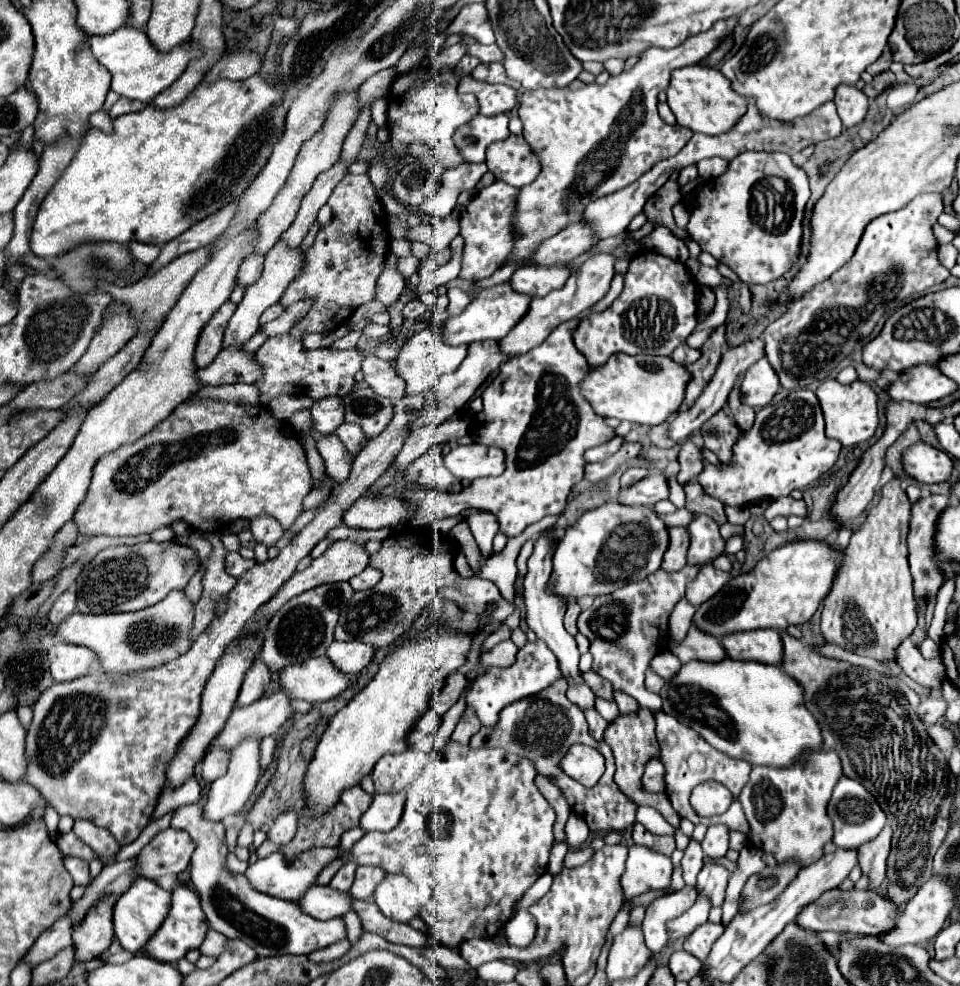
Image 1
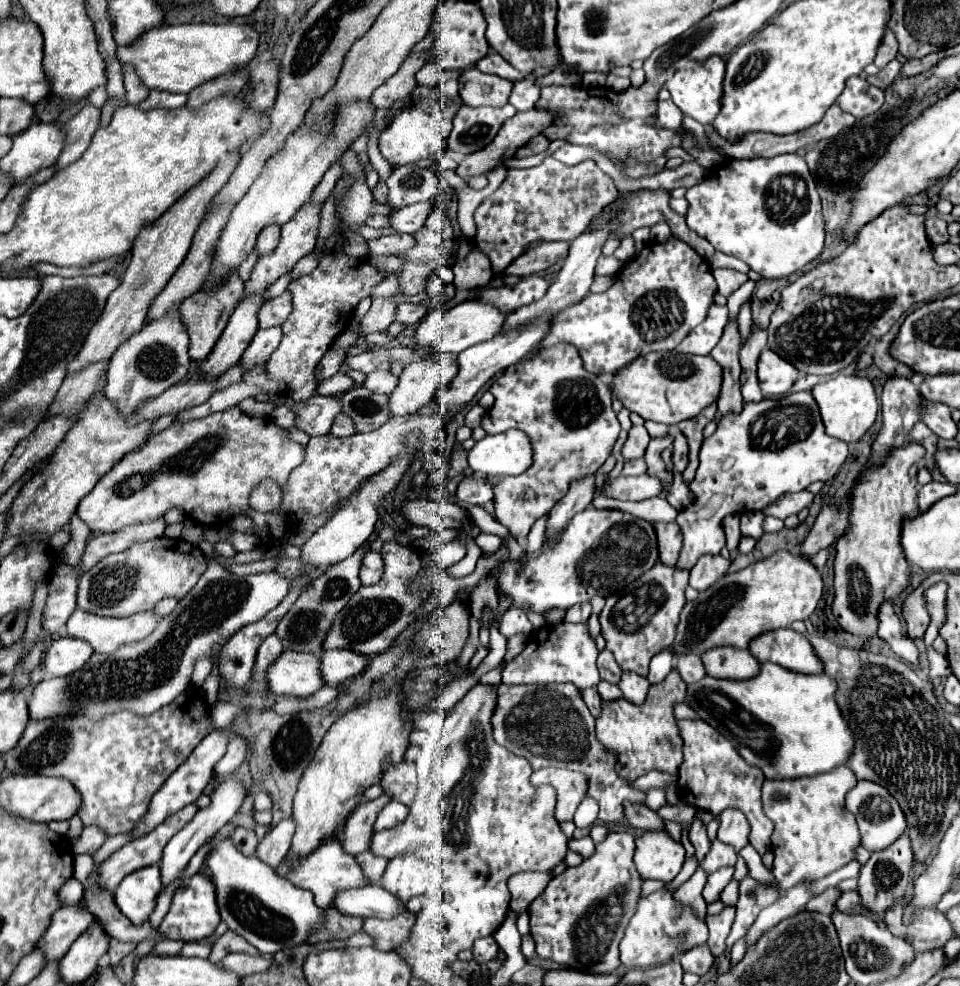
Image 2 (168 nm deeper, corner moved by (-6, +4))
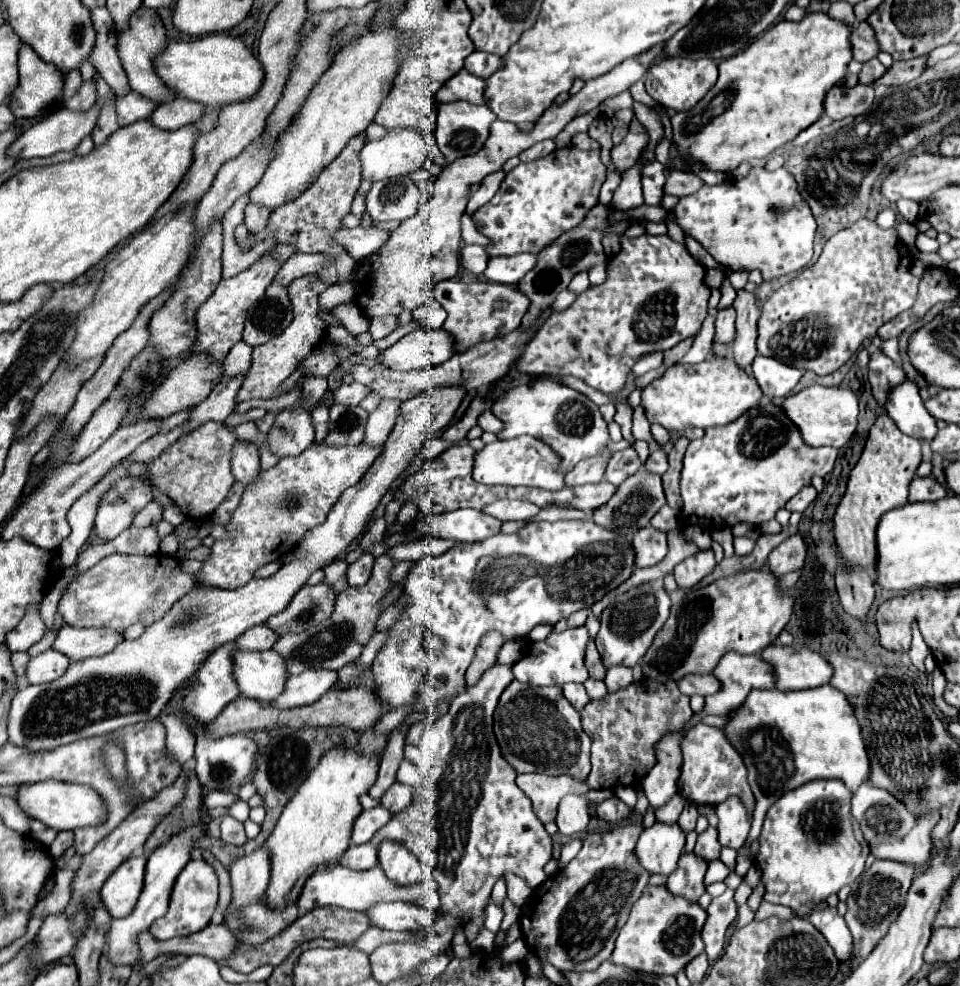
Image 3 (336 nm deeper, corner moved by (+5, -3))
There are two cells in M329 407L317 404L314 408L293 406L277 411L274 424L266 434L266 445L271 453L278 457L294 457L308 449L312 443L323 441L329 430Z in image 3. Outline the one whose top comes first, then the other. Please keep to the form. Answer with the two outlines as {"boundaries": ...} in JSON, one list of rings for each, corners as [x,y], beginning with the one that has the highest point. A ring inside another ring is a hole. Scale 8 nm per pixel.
{"boundaries":[[[[317,404],[317,406],[310,409],[310,415],[315,430],[315,442],[321,442],[329,430],[329,407]]],[[[296,405],[277,411],[274,424],[265,434],[266,445],[274,455],[281,458],[300,455],[315,443],[310,409]]]]}

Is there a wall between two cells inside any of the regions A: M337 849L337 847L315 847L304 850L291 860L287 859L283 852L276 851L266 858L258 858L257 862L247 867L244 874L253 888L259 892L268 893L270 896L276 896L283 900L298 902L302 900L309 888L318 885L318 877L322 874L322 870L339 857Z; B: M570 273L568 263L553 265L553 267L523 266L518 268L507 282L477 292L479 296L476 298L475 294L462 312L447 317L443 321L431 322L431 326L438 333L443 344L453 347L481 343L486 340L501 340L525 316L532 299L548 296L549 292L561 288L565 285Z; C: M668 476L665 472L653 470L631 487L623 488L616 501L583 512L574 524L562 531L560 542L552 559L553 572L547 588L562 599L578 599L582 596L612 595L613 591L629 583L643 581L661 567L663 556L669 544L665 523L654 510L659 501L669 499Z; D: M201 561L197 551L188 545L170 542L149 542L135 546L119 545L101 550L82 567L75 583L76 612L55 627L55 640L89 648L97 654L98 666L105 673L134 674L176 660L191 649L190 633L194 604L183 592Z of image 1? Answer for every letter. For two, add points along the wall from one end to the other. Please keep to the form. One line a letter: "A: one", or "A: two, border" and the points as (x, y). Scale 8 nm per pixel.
A: one
B: two, border (508, 280), (509, 285), (515, 291), (529, 295), (532, 298)
C: two, border (616, 501), (627, 505), (647, 505), (653, 507)
D: two, border (182, 591), (175, 589), (157, 603), (136, 611), (98, 614), (76, 611)

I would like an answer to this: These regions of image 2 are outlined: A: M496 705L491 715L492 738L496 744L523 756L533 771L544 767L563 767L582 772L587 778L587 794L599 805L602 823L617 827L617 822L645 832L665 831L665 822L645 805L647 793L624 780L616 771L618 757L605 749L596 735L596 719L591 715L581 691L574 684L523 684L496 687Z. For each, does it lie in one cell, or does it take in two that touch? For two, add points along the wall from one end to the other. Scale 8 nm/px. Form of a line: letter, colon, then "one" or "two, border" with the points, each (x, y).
A: two, border (644, 805), (642, 803), (627, 802), (623, 806), (626, 821)

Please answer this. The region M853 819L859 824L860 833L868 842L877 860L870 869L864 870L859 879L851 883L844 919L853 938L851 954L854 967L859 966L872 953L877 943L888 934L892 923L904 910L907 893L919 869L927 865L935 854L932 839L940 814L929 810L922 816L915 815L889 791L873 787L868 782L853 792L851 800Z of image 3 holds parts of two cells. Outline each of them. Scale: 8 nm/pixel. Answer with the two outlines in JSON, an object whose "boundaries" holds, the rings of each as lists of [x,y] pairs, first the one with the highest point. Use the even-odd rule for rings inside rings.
{"boundaries":[[[[867,782],[853,792],[851,813],[877,860],[907,863],[920,869],[930,862],[936,852],[935,841],[931,834],[940,819],[940,814],[935,810],[929,810],[922,816],[915,815],[905,807],[904,803],[893,797],[892,793],[873,787]]],[[[876,860],[870,869],[864,870],[859,879],[851,883],[850,896],[847,900],[847,913],[844,919],[853,938],[851,954],[854,956],[854,967],[859,966],[872,953],[877,943],[888,934],[892,923],[904,910],[907,893],[919,869],[907,863],[890,860]]]]}

